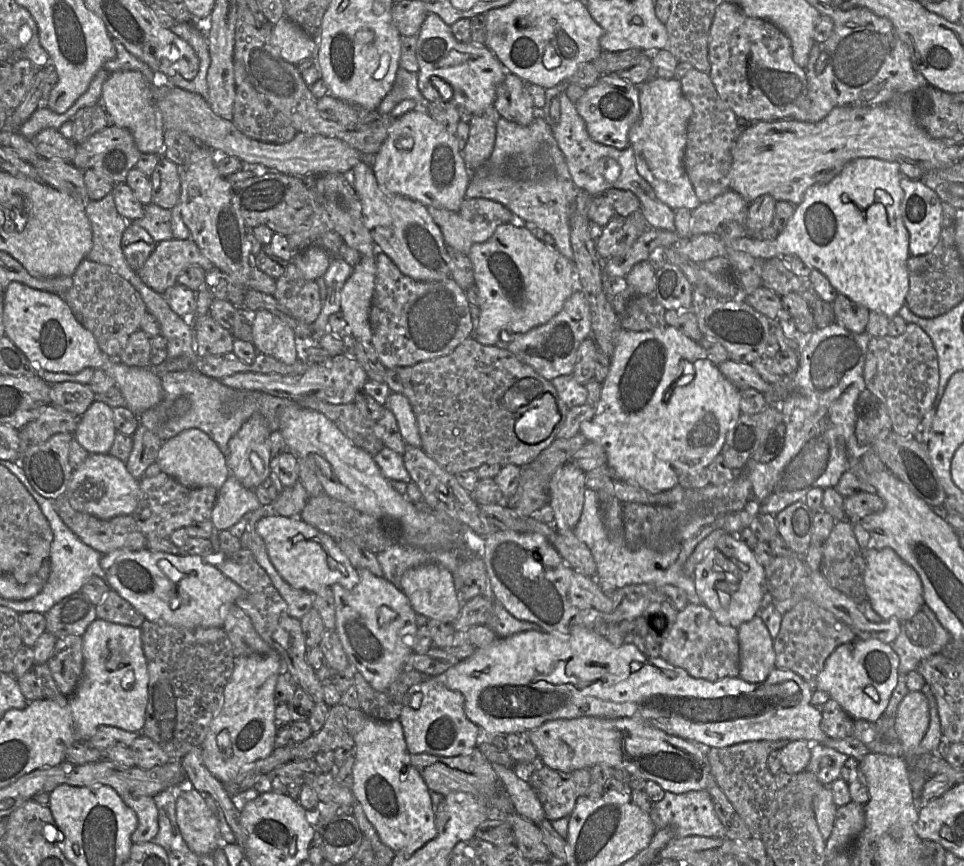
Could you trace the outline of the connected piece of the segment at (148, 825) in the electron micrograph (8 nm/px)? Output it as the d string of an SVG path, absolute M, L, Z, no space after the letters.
M122 796L124 803L129 806L138 819L138 825L131 836L133 843L151 842L159 831L158 810L154 799L150 796Z

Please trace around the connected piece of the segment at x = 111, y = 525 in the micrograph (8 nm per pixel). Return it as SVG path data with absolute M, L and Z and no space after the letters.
M66 491L62 497L54 499L54 507L65 525L86 545L101 554L117 549L140 551L147 548L147 537L139 530L132 515L116 516L111 519L100 519L90 514L75 510L67 500Z

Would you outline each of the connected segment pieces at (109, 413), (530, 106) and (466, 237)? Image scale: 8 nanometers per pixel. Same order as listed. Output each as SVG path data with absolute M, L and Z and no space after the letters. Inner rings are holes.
M94 400L79 418L73 437L90 454L109 454L116 433L113 409Z
M507 73L498 86L494 100L497 113L519 125L530 125L534 117L534 101L526 82L513 73Z
M486 198L465 199L457 211L435 207L427 207L427 209L440 228L446 245L467 256L474 244L489 240L498 226L513 222L516 218L514 213L501 203Z

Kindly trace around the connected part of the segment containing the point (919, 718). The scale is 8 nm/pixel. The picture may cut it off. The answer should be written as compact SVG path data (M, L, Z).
M909 692L898 705L894 728L905 750L914 750L929 727L929 704L922 692Z

